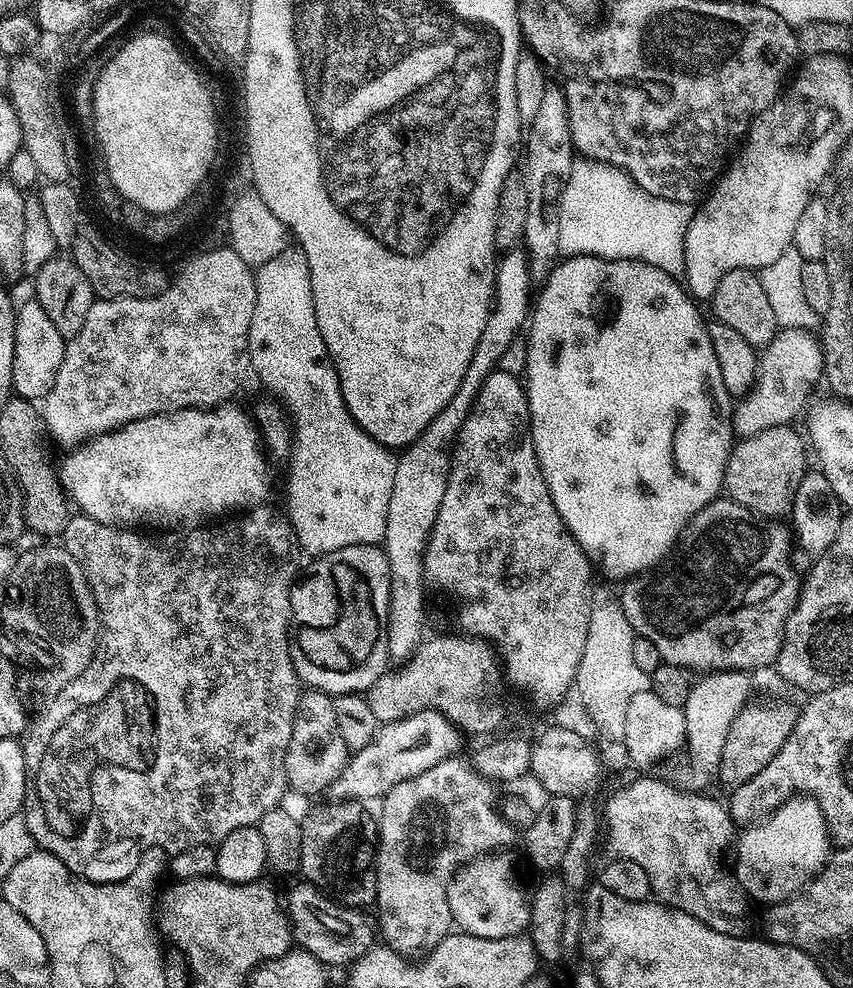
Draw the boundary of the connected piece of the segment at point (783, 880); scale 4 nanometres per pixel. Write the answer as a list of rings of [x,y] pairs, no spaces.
[[[797,794],[769,816],[753,822],[739,833],[734,844],[734,875],[745,897],[761,900],[764,906],[779,904],[796,895],[823,870],[833,851],[834,840],[820,804],[811,796]]]

